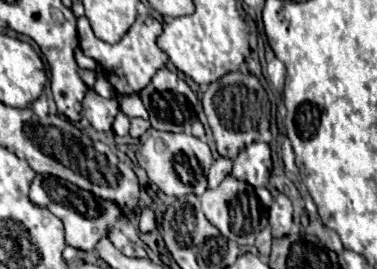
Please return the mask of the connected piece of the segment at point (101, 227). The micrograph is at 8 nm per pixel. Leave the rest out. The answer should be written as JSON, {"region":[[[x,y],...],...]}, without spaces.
{"region":[[[36,175],[30,183],[28,197],[34,205],[48,209],[52,215],[56,215],[64,223],[68,245],[72,245],[76,249],[84,249],[84,251],[92,251],[92,245],[96,245],[96,241],[106,235],[106,231],[112,227],[112,223],[116,219],[120,219],[120,209],[116,209],[116,205],[112,205],[110,201],[104,201],[84,189],[76,189],[76,185],[62,181],[54,175]]]}

